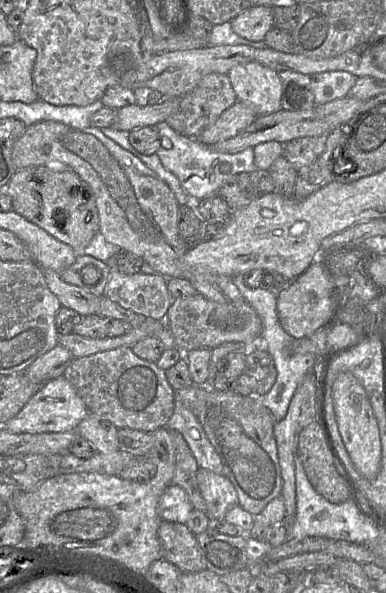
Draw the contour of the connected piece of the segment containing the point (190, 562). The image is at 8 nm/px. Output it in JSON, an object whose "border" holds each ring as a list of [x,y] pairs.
{"border":[[[162,520],[158,538],[162,558],[181,572],[199,572],[205,569],[196,535],[185,524]]]}

